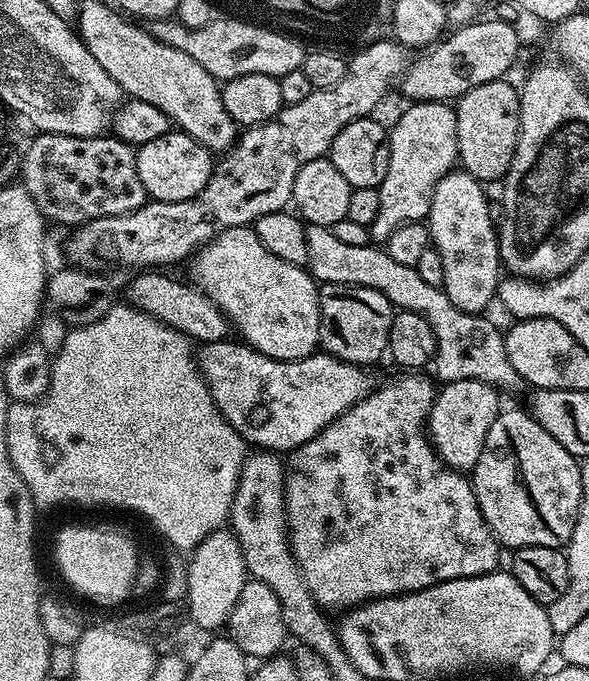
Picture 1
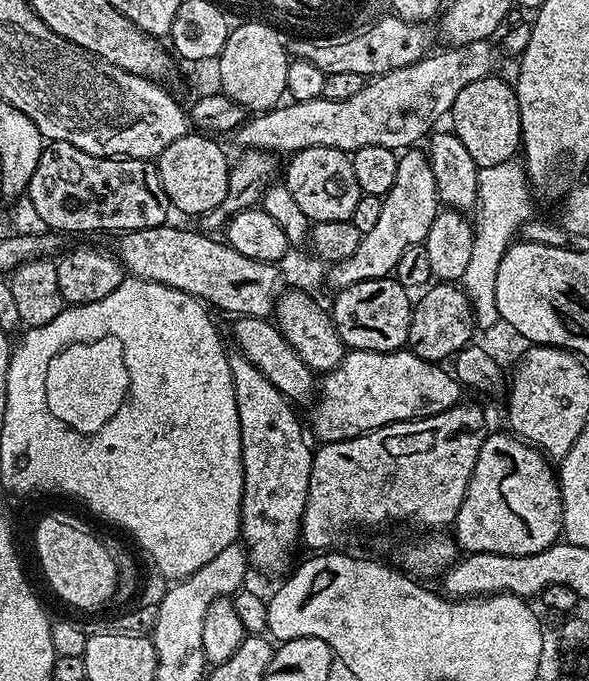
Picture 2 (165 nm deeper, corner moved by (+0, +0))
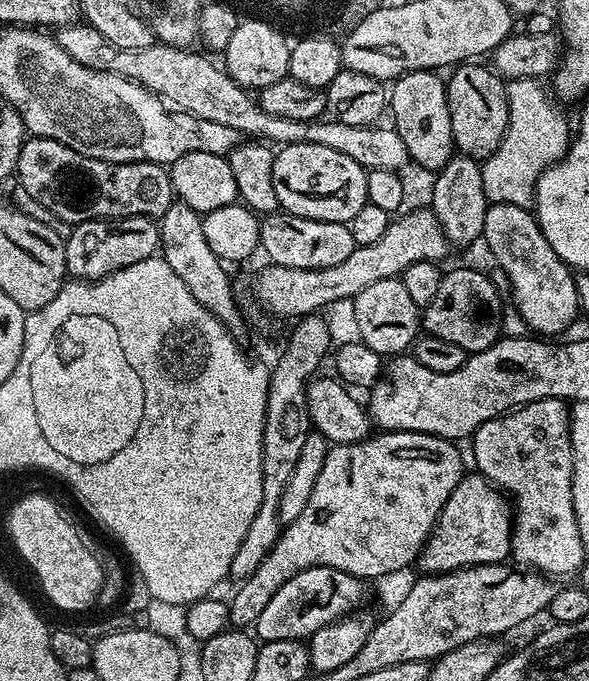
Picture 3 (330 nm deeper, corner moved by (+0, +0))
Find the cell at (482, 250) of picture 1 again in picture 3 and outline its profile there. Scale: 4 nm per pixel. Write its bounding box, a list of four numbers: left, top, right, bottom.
[390,71,454,170]

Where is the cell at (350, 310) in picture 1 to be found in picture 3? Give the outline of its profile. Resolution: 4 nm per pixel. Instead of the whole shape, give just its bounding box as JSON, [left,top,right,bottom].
[350,278,422,358]

